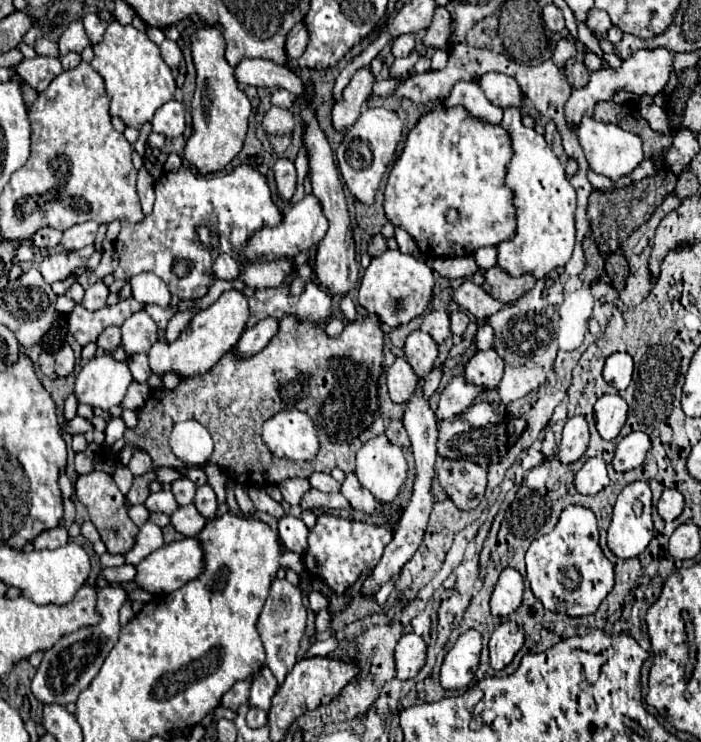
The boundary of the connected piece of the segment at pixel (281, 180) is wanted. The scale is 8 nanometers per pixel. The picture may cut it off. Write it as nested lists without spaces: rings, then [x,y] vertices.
[[[281,157],[281,159],[277,159],[273,171],[275,171],[275,181],[277,181],[277,189],[279,189],[281,199],[289,201],[295,193],[295,181],[297,181],[295,165],[289,159]]]

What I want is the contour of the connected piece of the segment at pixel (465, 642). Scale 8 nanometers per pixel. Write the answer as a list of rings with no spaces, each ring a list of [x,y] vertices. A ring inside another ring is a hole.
[[[469,629],[459,635],[455,645],[447,651],[441,665],[443,689],[463,689],[475,677],[481,653],[481,633]]]

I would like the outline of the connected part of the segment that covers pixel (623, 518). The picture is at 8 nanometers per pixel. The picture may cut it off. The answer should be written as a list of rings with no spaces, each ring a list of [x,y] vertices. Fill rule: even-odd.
[[[647,481],[629,483],[617,497],[613,507],[613,519],[607,531],[609,549],[621,557],[637,557],[645,551],[653,537],[653,521],[651,521],[651,489]],[[639,499],[643,503],[643,513],[633,513],[633,501]]]

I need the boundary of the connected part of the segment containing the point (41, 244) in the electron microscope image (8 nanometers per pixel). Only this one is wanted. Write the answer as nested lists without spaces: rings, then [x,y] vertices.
[[[39,229],[33,237],[33,245],[37,249],[55,249],[59,247],[61,243],[61,231],[55,231],[55,229]]]

